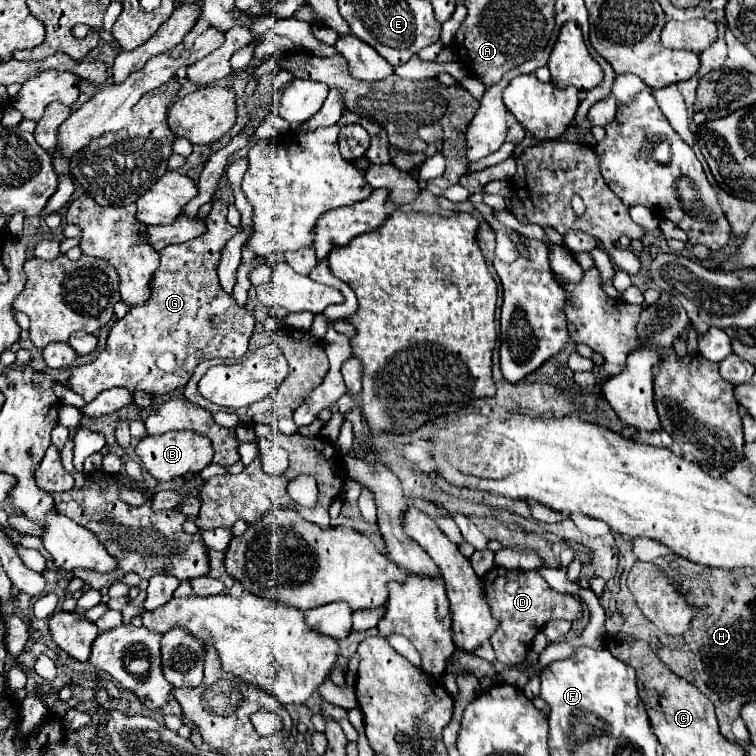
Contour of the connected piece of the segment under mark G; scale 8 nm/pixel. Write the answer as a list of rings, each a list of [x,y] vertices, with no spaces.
[[[216,200],[212,204],[210,214],[206,216],[206,234],[194,240],[188,240],[184,244],[172,244],[160,250],[160,266],[154,272],[152,278],[152,296],[150,302],[134,306],[128,310],[128,314],[118,320],[108,336],[106,350],[98,354],[96,360],[84,362],[80,366],[72,368],[70,376],[70,388],[80,394],[86,402],[92,402],[102,390],[122,386],[128,388],[130,392],[142,390],[148,394],[168,394],[176,388],[186,386],[190,380],[194,368],[210,358],[240,358],[248,350],[248,340],[254,332],[254,318],[246,308],[236,306],[230,294],[226,294],[220,288],[218,282],[218,262],[220,262],[220,252],[226,244],[228,238],[232,238],[238,228],[230,226],[226,222],[226,210],[228,206],[222,200]]]

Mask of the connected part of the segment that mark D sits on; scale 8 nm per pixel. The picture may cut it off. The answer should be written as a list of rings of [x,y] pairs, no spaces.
[[[492,568],[484,576],[484,586],[492,614],[500,620],[500,628],[490,638],[490,644],[496,652],[496,658],[508,666],[520,666],[526,660],[534,636],[546,622],[559,619],[574,622],[582,616],[582,604],[570,594],[554,592],[536,570]]]

